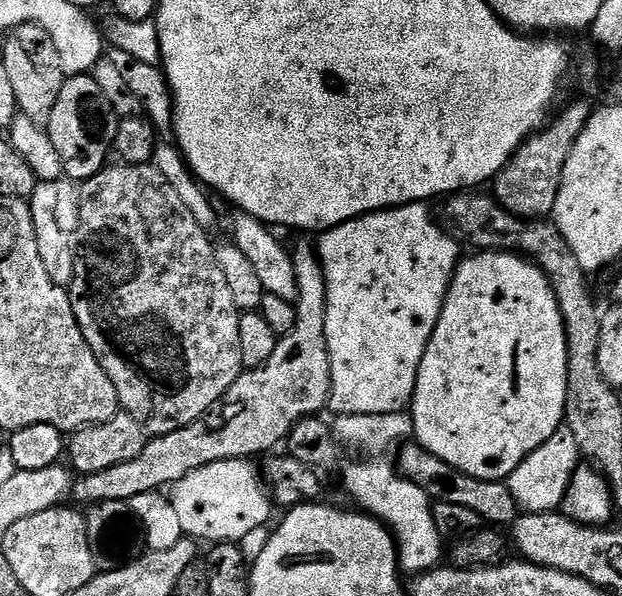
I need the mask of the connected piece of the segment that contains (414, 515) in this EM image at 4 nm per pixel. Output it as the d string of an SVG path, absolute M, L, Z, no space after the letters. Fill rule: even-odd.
M389 412L381 416L341 414L334 421L330 427L338 445L343 448L348 446L367 457L364 462L349 467L343 474L343 482L347 485L352 500L356 502L354 505L390 529L399 555L400 571L412 570L412 575L418 576L436 569L442 563L439 561L442 558L444 561L445 558L445 539L437 532L437 524L433 524L432 499L421 488L417 488L417 484L403 477L394 465L386 466L379 459L386 450L394 451L400 443L414 435L410 413Z

